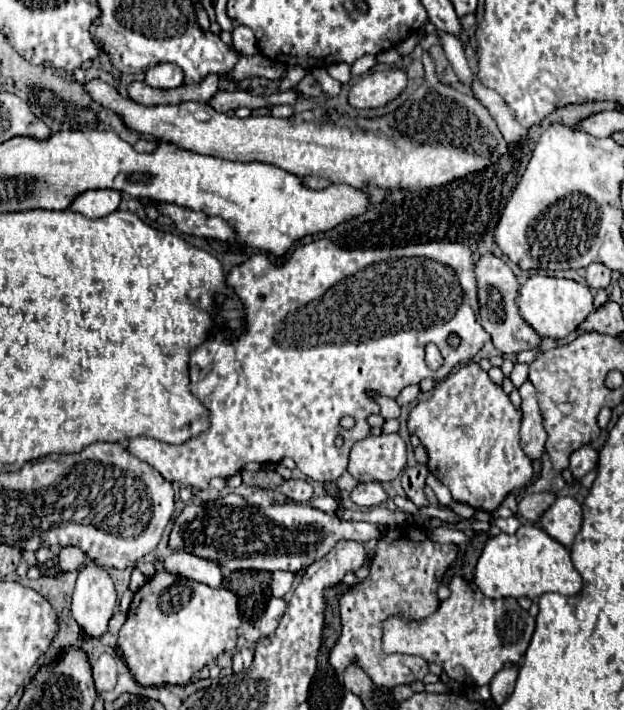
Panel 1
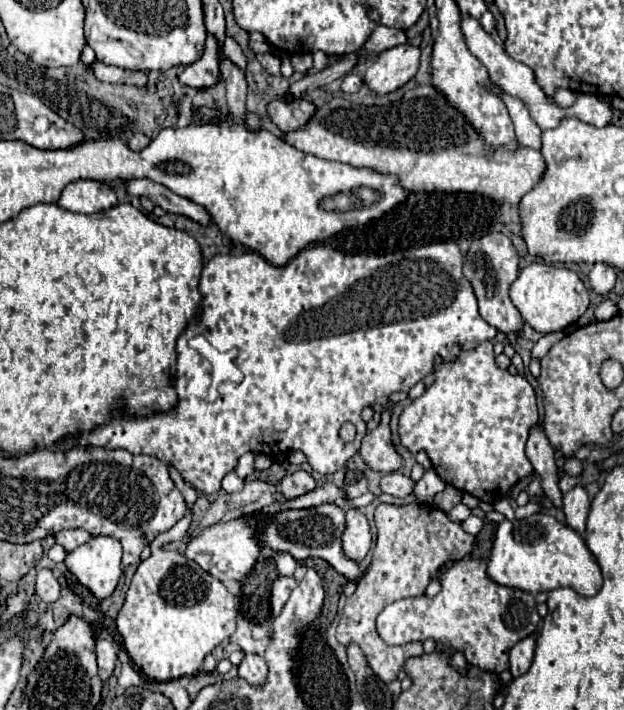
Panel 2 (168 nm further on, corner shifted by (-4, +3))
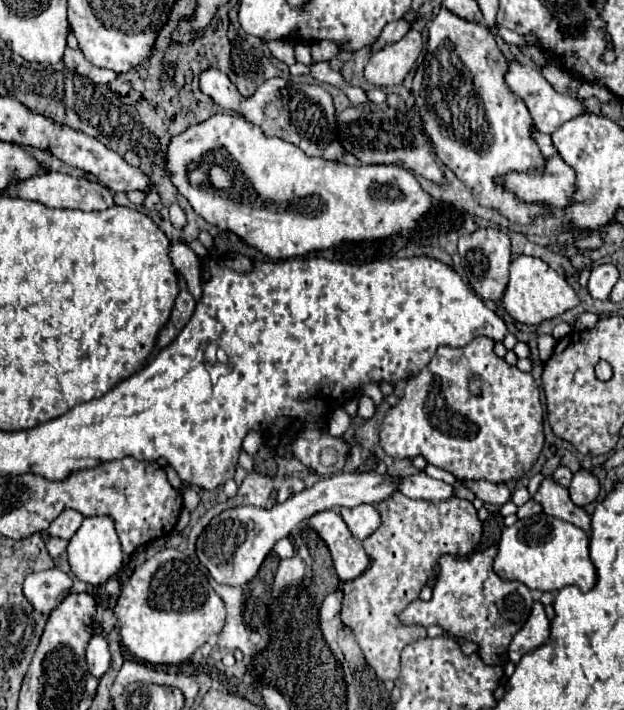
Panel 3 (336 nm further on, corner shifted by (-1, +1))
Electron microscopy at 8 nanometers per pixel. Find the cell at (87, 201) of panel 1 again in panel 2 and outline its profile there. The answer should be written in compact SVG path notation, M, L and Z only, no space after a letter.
M77 180L65 186L61 192L61 198L57 202L61 208L79 212L79 214L95 214L109 210L111 206L117 204L117 196L113 188L105 182L95 182L95 180Z

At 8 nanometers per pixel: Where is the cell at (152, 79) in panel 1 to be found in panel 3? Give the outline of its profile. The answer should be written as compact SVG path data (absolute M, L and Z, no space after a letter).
M210 68L200 74L200 88L224 110L236 112L248 122L256 124L264 132L264 136L276 136L292 142L308 156L340 162L346 154L336 130L336 108L332 104L332 96L318 84L300 84L284 78L270 78L252 96L244 98L226 74Z

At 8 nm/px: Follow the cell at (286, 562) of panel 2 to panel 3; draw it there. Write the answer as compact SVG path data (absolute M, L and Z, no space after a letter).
M290 538L278 540L276 546L274 546L274 552L276 552L280 558L290 558L290 556L294 556L294 546L292 546Z

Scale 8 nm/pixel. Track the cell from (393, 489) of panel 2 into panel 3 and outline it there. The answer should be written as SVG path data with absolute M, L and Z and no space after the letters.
M420 472L416 476L402 478L400 492L408 498L422 498L430 502L444 502L454 496L454 486L446 484L442 480L430 478L426 472Z

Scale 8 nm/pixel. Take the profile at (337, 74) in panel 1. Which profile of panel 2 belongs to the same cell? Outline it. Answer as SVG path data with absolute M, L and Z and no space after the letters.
M347 74L341 82L341 90L343 92L357 92L361 86L361 78L357 74Z

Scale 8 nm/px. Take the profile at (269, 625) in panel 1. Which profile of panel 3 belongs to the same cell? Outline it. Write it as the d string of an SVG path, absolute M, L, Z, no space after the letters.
M300 556L280 560L280 566L274 576L274 590L282 590L286 586L298 584L304 578L304 572L306 572L306 564Z

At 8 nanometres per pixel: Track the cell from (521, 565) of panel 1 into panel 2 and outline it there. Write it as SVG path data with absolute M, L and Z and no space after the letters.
M537 512L531 518L515 522L505 520L497 526L497 538L493 540L487 562L487 576L495 580L495 584L531 594L569 586L581 596L595 596L603 580L599 566L595 564L583 538L547 512Z

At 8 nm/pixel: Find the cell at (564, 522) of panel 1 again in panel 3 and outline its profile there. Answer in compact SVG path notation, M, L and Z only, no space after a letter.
M580 468L574 478L572 478L572 484L570 484L570 498L576 506L586 506L590 502L596 500L598 492L600 492L600 482L598 478L586 470L586 468Z

